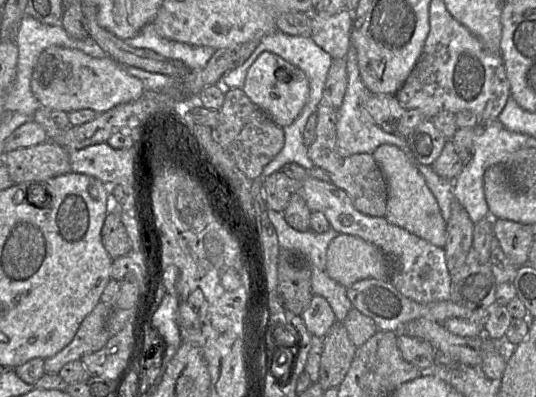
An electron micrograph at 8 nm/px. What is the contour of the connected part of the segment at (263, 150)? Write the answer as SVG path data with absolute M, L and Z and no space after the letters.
M241 88L225 89L224 103L220 109L220 120L215 128L212 128L212 138L217 142L227 153L229 153L234 159L238 168L251 180L255 180L261 177L264 167L269 164L276 155L282 150L285 144L285 133L284 129L277 125L265 112L263 112L259 107L257 107L245 94Z

